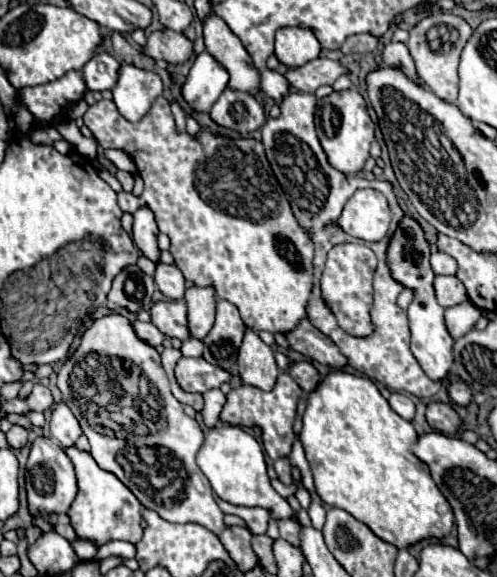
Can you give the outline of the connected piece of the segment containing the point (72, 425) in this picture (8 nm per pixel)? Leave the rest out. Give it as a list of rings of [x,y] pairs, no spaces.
[[[56,406],[52,410],[50,432],[52,432],[52,438],[56,438],[64,448],[74,446],[76,440],[82,436],[80,424],[68,406]]]

